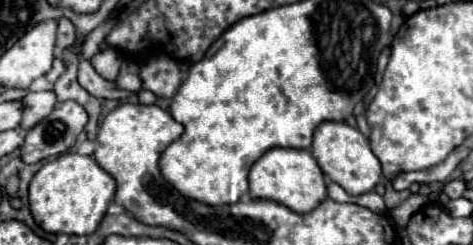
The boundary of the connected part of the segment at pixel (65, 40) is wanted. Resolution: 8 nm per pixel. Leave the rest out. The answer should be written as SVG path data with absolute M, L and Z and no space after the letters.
M62 17L58 19L58 31L56 31L56 47L68 49L76 41L76 27L70 19Z

